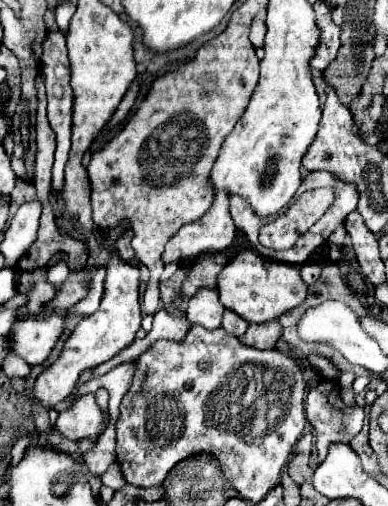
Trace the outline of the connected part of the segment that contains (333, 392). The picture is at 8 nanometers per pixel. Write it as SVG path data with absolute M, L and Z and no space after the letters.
M329 380L319 382L319 386L315 386L307 394L305 414L307 414L307 420L315 428L315 446L317 446L317 456L321 460L325 460L329 444L333 444L333 442L351 442L351 438L355 434L359 434L359 430L363 426L363 408L361 406L349 408L341 400L341 396L339 396L339 382L329 382Z

